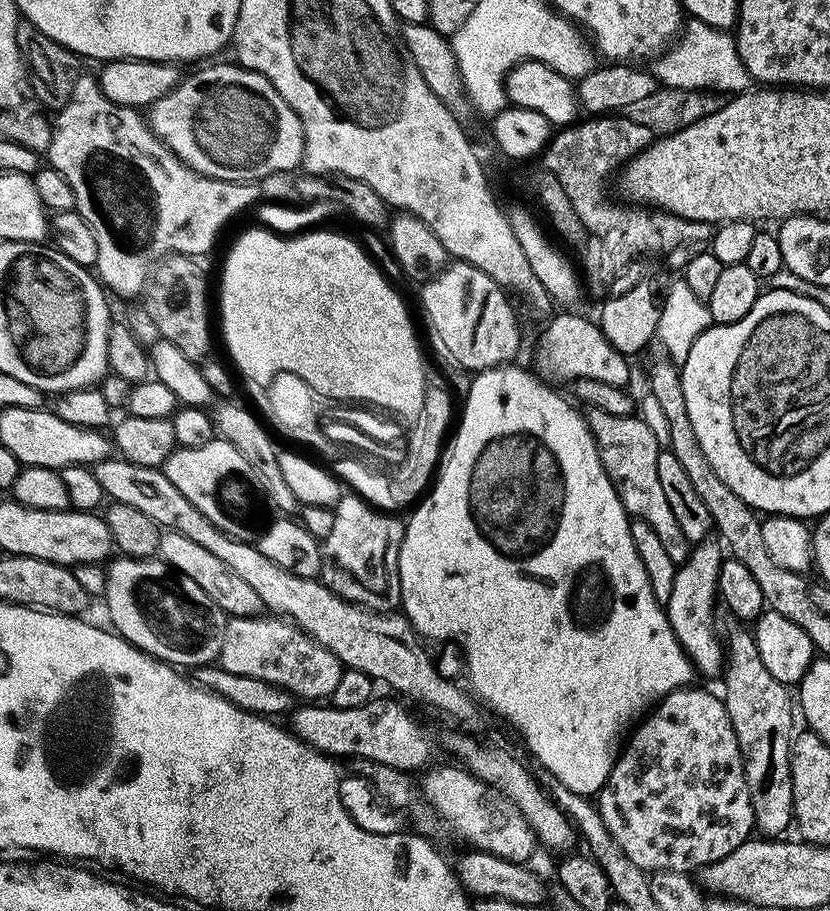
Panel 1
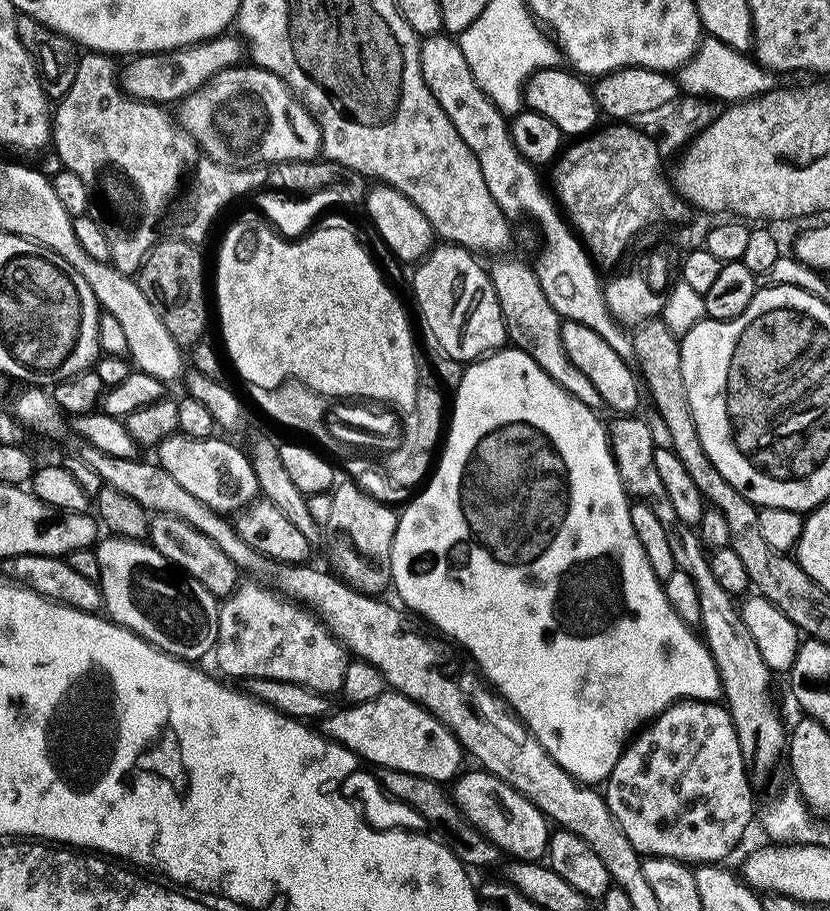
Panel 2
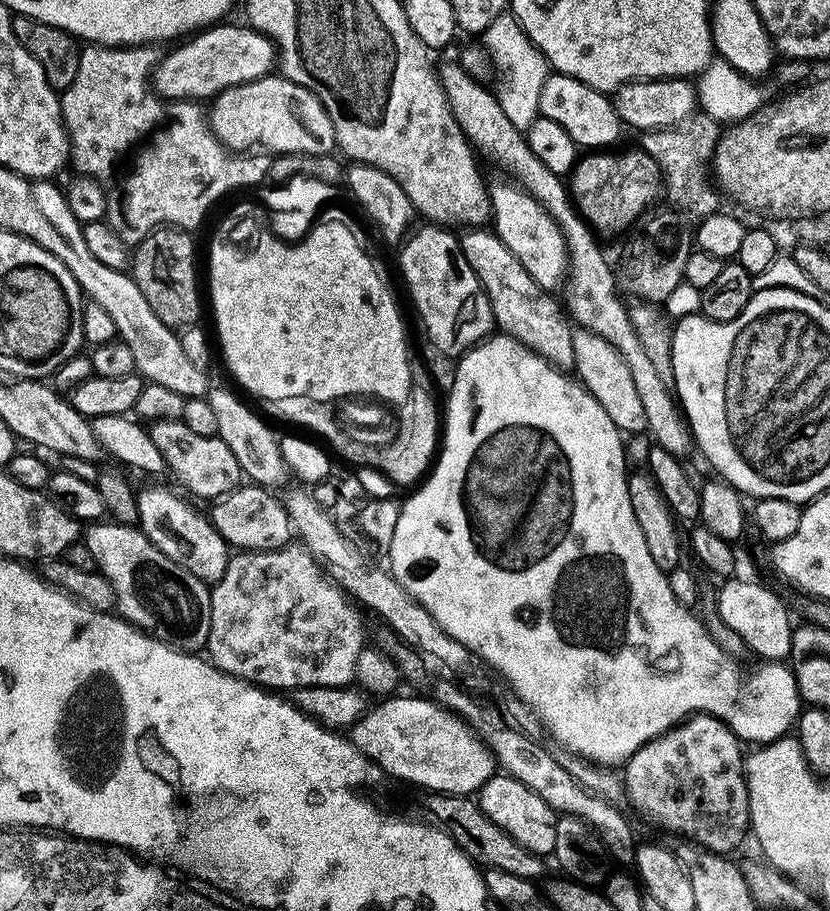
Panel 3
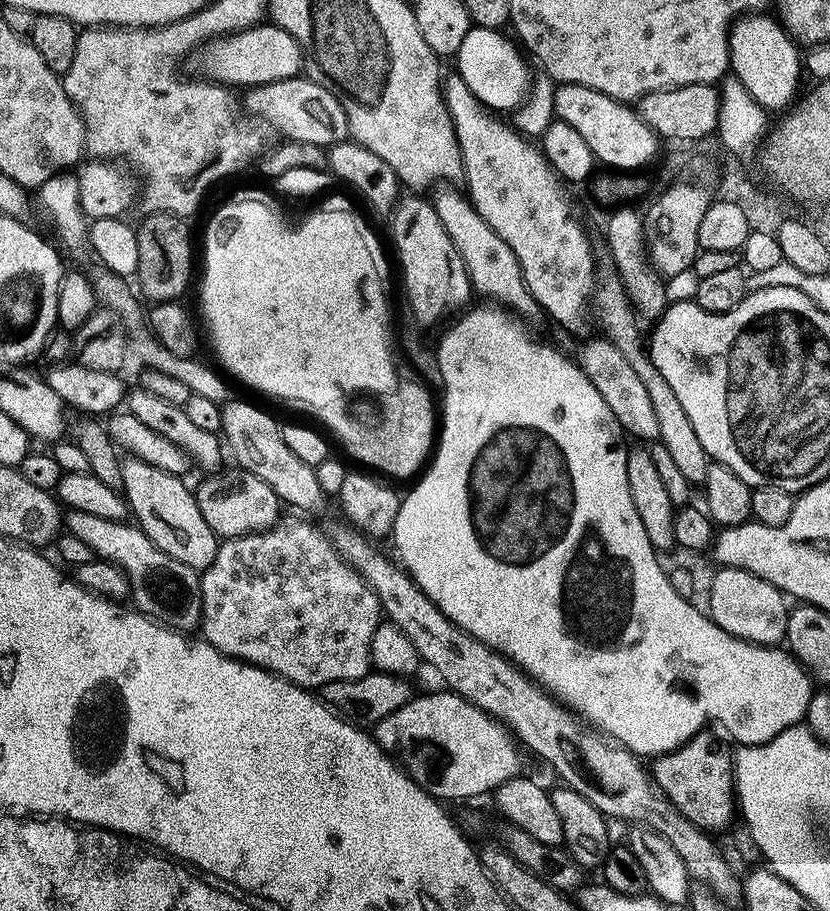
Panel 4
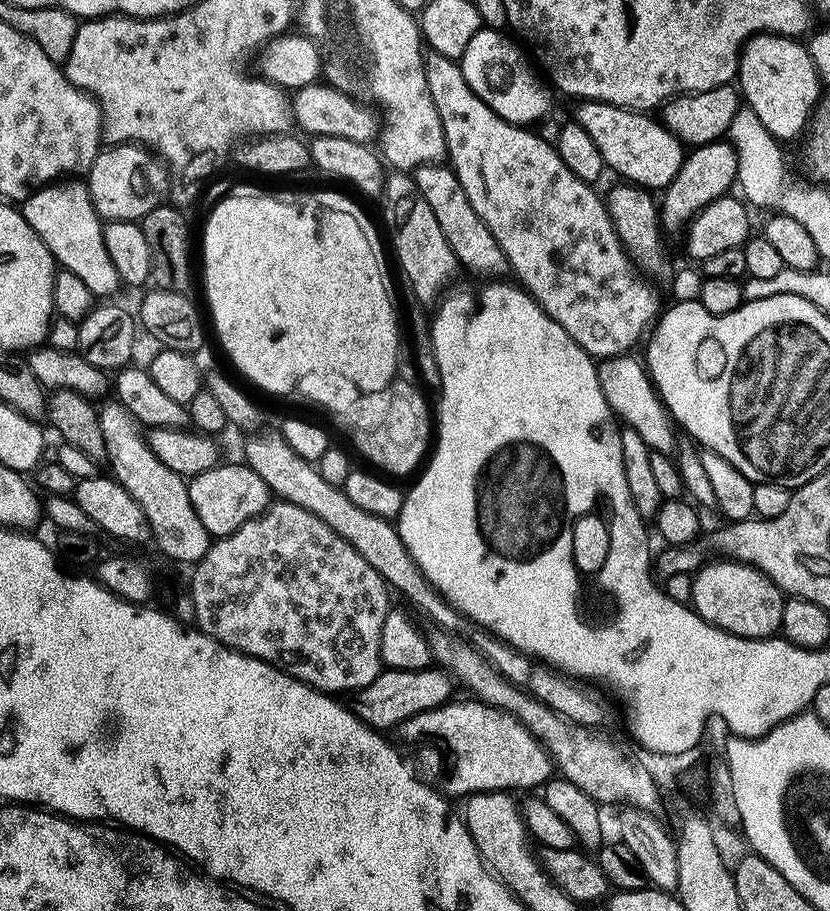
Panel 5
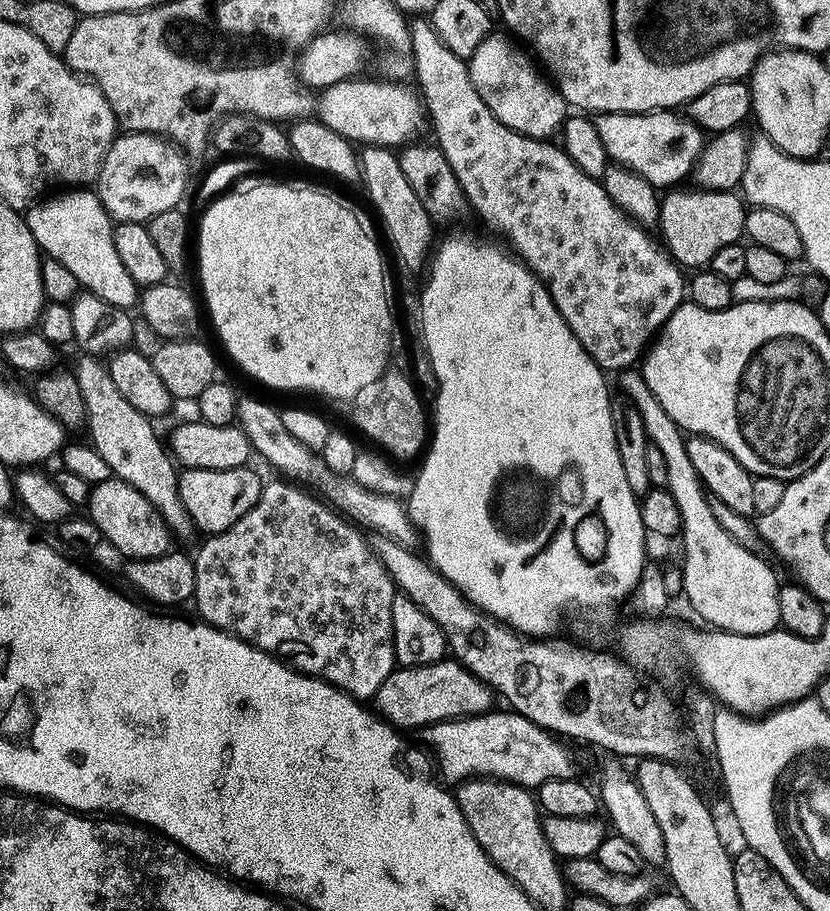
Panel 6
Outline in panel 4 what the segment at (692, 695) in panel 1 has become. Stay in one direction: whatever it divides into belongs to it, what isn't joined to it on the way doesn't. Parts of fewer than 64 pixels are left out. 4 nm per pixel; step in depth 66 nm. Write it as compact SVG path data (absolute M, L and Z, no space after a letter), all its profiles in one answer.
M705 730L693 740L687 740L673 752L655 757L650 764L650 775L657 788L667 797L669 803L694 826L709 834L717 834L733 823L732 815L738 812L734 760L728 752Z

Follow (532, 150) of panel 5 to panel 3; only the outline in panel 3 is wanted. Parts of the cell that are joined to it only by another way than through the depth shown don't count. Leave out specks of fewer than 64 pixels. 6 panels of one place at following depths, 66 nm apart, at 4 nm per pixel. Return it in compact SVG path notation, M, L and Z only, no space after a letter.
M500 179L504 180L498 181L496 185L493 183L488 190L488 197L492 199L492 220L496 235L506 242L506 246L510 246L510 250L526 266L540 288L550 293L555 293L556 288L563 289L568 279L570 259L568 241L564 239L559 222L515 179Z

